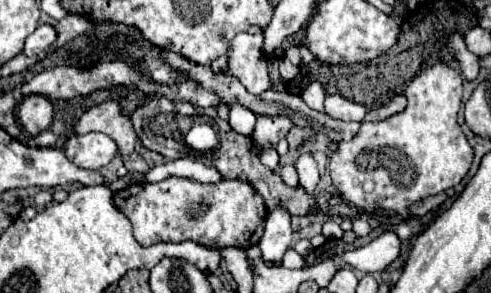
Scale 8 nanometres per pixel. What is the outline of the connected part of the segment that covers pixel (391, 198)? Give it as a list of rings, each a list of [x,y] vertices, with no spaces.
[[[443,63],[427,67],[415,75],[415,79],[405,89],[409,103],[403,113],[397,113],[379,123],[363,123],[351,141],[341,141],[337,145],[337,151],[329,159],[329,173],[337,193],[367,213],[385,209],[387,213],[395,211],[397,219],[407,219],[407,211],[413,203],[455,187],[467,175],[473,161],[473,149],[467,143],[463,129],[457,125],[461,95],[463,77]]]

